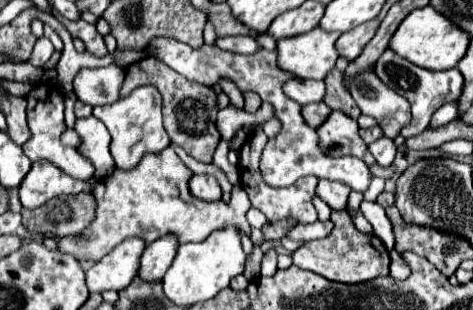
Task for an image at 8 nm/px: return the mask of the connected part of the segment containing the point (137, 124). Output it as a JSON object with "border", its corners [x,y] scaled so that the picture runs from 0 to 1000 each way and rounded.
{"border":[[[298,277],[285,284],[268,316],[247,323],[243,335],[226,342],[201,342],[197,374],[205,374],[235,432],[235,497],[247,542],[281,542],[294,529],[307,490],[340,490],[353,477],[357,439],[345,413],[345,374],[340,374],[340,303],[323,277]]]}

